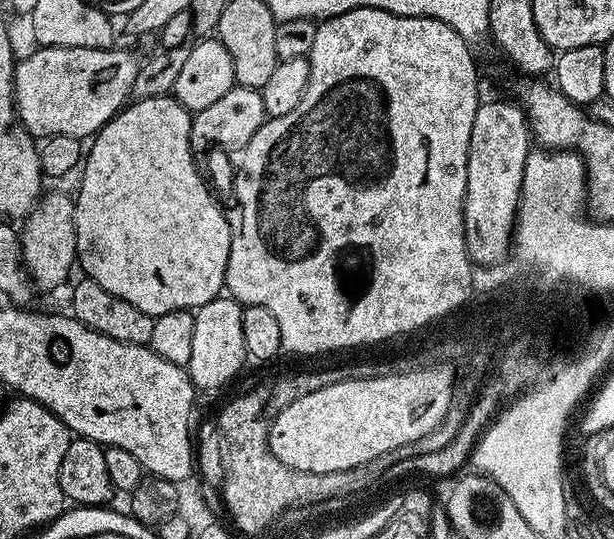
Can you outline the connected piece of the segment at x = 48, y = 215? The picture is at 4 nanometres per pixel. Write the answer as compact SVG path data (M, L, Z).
M60 191L49 193L39 198L22 226L23 265L39 292L58 288L77 264L75 200L71 194L68 196Z

